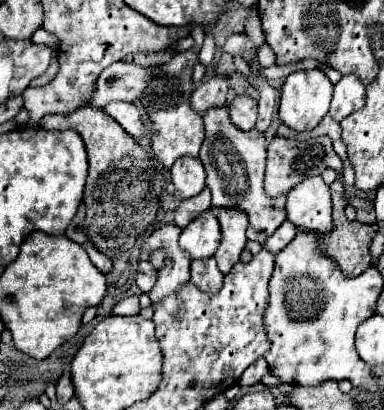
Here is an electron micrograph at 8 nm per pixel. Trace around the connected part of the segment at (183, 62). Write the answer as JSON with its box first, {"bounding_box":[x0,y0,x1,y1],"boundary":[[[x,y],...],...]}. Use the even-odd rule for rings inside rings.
{"bounding_box":[140,27,204,169],"boundary":[[[192,27],[192,39],[194,39],[192,49],[174,53],[174,57],[170,61],[156,65],[154,77],[140,97],[140,103],[148,115],[150,129],[152,129],[152,137],[150,137],[152,151],[166,169],[170,169],[178,157],[184,157],[184,155],[198,157],[198,151],[200,151],[200,145],[204,139],[204,121],[190,107],[190,95],[194,89],[192,71],[194,71],[194,65],[198,63],[198,51],[204,41],[204,29]]]}

